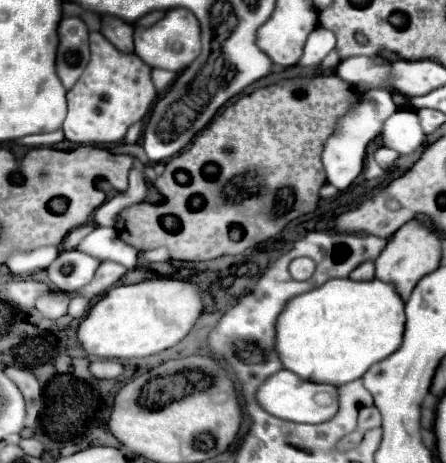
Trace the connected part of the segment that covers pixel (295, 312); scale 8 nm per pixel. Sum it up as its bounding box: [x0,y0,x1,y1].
[276,279,404,387]

